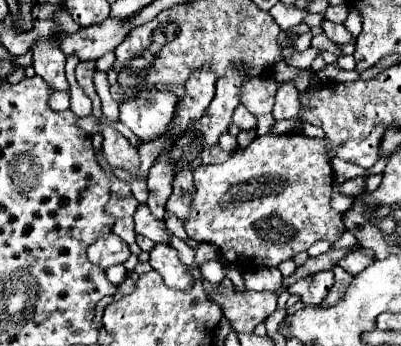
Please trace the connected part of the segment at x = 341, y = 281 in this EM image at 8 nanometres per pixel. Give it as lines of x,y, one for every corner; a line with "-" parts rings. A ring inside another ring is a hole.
336,265
332,271
334,271
334,285
330,295
322,303
336,303
336,299
340,299
340,291
352,281
352,275
348,275
340,265

